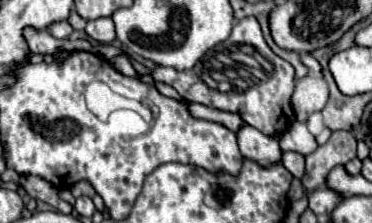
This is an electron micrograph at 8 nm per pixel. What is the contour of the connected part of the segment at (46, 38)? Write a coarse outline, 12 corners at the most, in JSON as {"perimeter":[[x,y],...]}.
{"perimeter":[[25,29],[29,49],[37,55],[73,51],[87,41],[61,41],[47,31]]}

